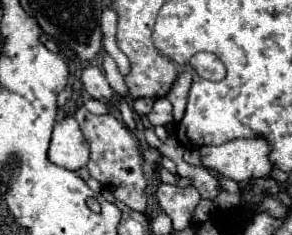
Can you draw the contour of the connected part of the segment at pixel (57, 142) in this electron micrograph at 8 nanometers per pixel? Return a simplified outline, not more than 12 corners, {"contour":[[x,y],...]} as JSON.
{"contour":[[73,117],[55,123],[49,161],[69,171],[87,165],[89,143]]}

